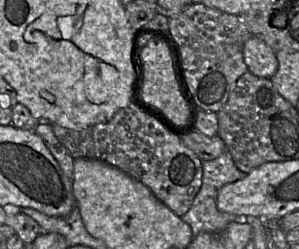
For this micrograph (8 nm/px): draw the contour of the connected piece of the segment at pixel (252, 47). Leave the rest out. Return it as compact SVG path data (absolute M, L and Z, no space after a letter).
M256 35L244 43L243 57L249 71L259 77L271 79L278 70L276 51Z

